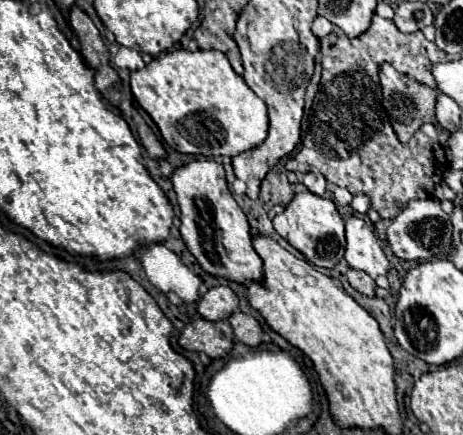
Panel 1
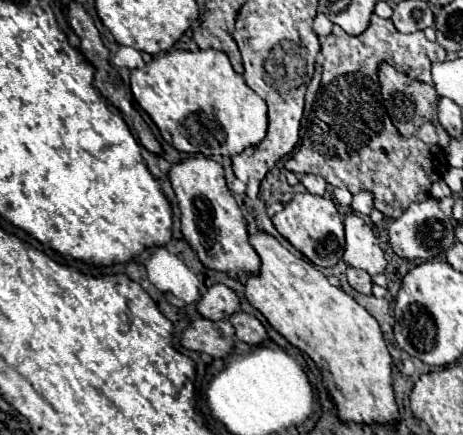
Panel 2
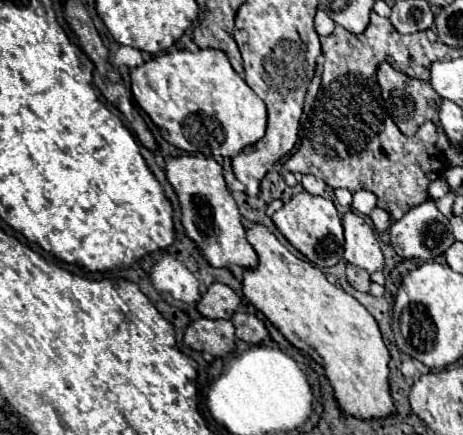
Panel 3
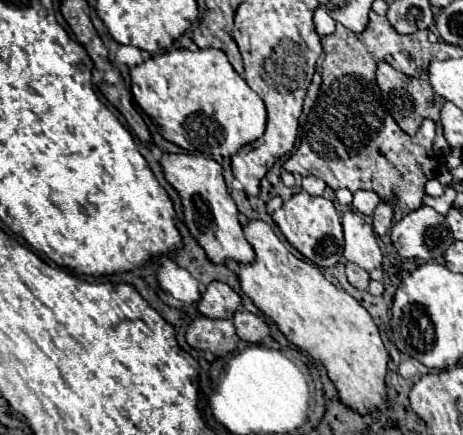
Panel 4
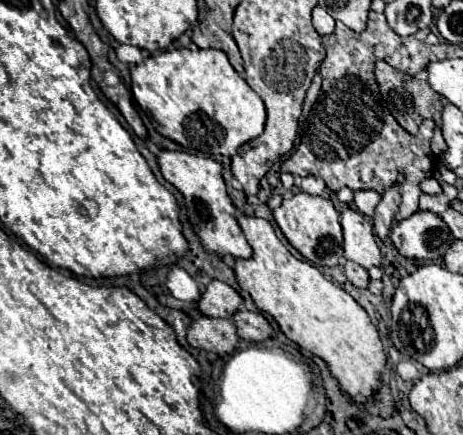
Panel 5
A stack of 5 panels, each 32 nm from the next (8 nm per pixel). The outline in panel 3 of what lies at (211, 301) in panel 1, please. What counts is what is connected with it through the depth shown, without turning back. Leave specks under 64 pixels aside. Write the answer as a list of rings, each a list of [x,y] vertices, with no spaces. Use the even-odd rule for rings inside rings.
[[[220,282],[212,284],[198,302],[198,312],[210,320],[230,318],[238,308],[240,308],[238,294]]]

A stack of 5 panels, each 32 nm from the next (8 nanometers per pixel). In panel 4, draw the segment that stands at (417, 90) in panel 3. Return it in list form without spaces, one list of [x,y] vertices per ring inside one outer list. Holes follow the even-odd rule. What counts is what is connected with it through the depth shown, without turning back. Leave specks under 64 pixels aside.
[[[380,62],[378,70],[376,70],[376,78],[378,78],[378,86],[382,90],[382,98],[386,102],[386,110],[390,112],[390,116],[396,120],[396,124],[408,134],[414,136],[414,132],[418,130],[418,126],[422,124],[422,120],[430,118],[430,120],[438,120],[440,118],[440,108],[442,108],[442,98],[432,90],[432,86],[426,80],[420,78],[410,78],[404,72],[394,70],[390,64]]]

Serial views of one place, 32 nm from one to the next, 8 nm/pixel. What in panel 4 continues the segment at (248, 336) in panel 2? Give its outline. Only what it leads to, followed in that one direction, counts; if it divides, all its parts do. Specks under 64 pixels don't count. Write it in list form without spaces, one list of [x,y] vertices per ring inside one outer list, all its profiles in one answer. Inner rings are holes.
[[[246,310],[236,312],[234,318],[232,318],[232,322],[236,326],[238,338],[244,340],[244,342],[260,344],[270,334],[270,328],[266,326],[266,322],[262,318],[258,318],[256,314],[250,314]]]

